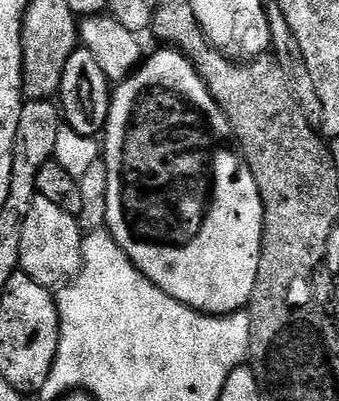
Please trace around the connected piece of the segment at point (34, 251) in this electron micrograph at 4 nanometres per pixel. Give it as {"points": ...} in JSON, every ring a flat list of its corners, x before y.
{"points":[[38,194,33,198,31,209,27,209,19,237,20,274,31,277,31,281,50,289,60,289,66,283,71,283,81,272,82,238,78,216,63,213,59,205,54,205,47,201,47,197]]}

